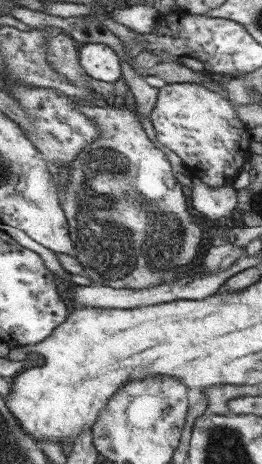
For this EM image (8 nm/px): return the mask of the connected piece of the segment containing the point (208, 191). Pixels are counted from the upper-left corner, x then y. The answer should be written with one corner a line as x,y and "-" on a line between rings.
196,181
190,191
193,199
193,208
200,211
209,219
221,219
221,217
232,217
238,201
237,193
231,184
213,189
205,183

